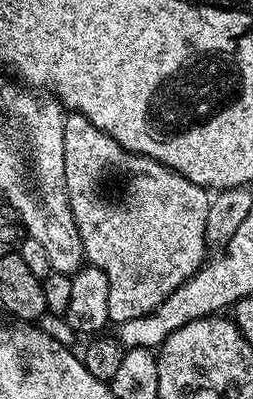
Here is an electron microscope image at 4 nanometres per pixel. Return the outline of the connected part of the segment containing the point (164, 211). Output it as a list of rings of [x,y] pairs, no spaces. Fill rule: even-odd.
[[[75,112],[69,113],[64,120],[64,159],[66,160],[68,203],[70,204],[70,212],[74,216],[74,224],[78,224],[78,236],[82,236],[85,259],[91,265],[102,268],[102,272],[108,281],[109,319],[113,323],[119,324],[134,317],[142,317],[144,314],[156,310],[176,288],[194,275],[206,261],[204,246],[206,247],[206,216],[210,201],[209,191],[205,190],[203,186],[186,180],[181,174],[171,170],[169,166],[163,166],[163,164],[156,162],[152,158],[147,158],[122,148],[122,144],[118,144],[118,140],[106,136],[104,132],[94,128],[94,124],[90,124],[90,120],[86,120],[86,116]]]

